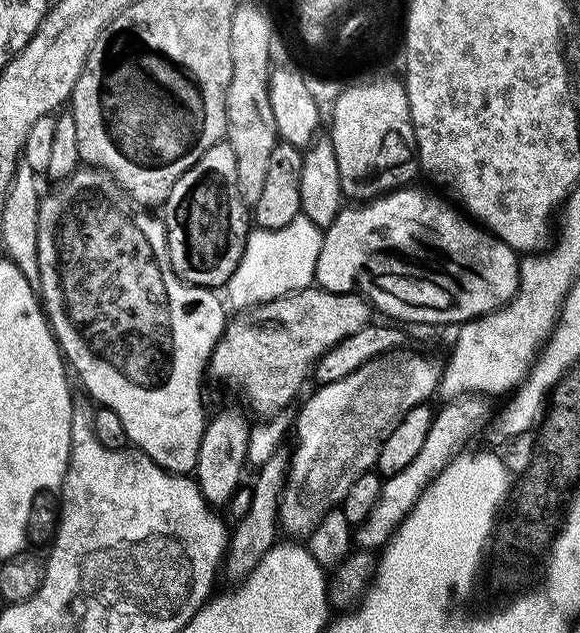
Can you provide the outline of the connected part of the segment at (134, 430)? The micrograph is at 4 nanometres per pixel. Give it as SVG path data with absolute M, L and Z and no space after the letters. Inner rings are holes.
M79 167L75 169L71 177L57 182L53 188L54 190L47 197L45 194L38 202L38 226L36 227L38 279L36 283L40 288L40 300L44 306L46 319L50 323L50 330L54 332L54 340L57 341L73 376L75 378L78 376L82 380L83 387L87 389L83 390L98 405L108 407L112 411L116 411L116 415L120 415L120 420L124 423L126 440L133 448L148 455L156 464L164 467L170 473L193 474L196 467L196 455L200 451L200 439L204 435L208 420L208 412L206 413L205 407L202 406L202 377L204 381L204 374L207 372L212 351L226 330L227 306L221 296L217 297L219 294L215 290L190 285L179 279L168 255L165 220L161 216L153 217L150 214L153 212L149 208L135 203L106 170Z

